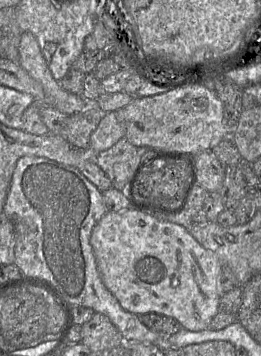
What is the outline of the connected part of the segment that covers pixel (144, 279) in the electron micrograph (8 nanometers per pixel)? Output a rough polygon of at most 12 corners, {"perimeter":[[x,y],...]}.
{"perimeter":[[129,206],[90,243],[125,310],[189,331],[223,265],[184,225]]}

